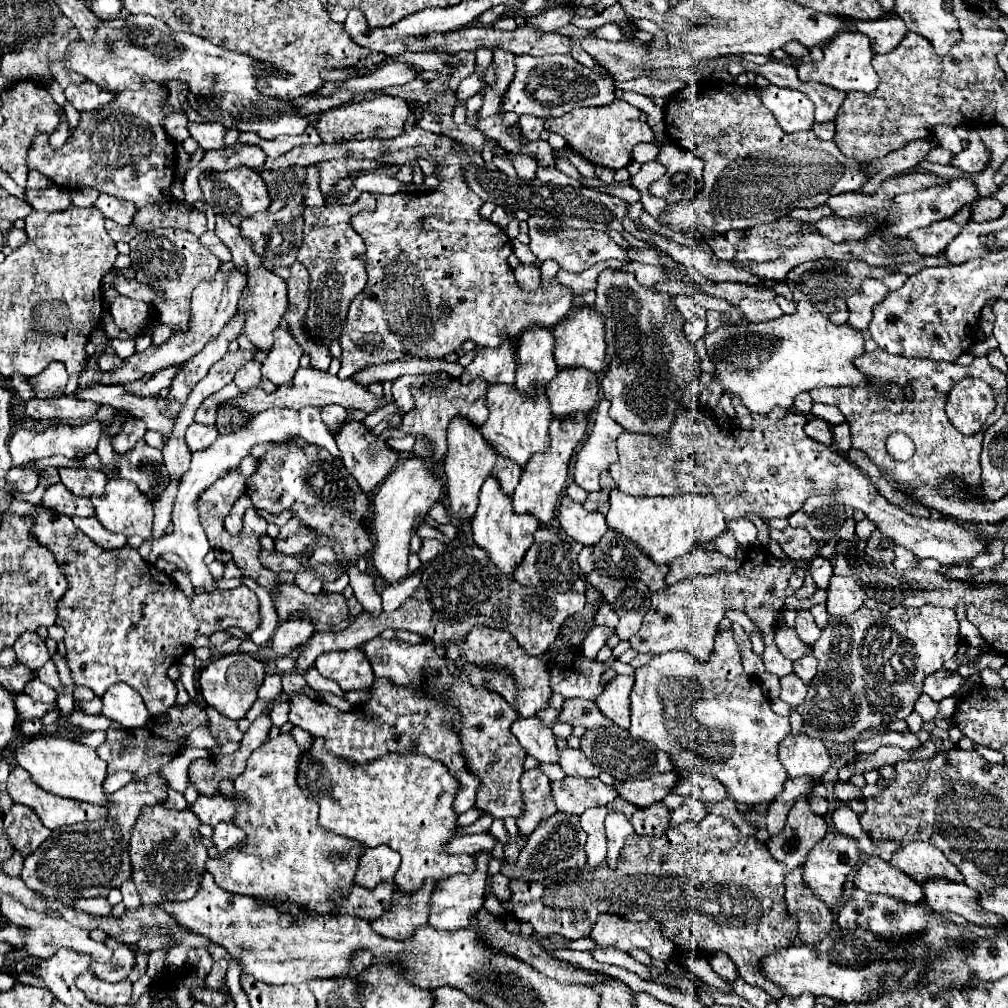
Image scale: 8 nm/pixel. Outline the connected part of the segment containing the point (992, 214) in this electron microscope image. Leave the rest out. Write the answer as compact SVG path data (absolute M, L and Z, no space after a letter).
M980 198L972 208L972 220L990 222L1004 214L1004 206L994 198Z

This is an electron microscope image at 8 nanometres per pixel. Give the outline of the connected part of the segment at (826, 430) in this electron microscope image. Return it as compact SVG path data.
M810 418L804 430L806 430L806 434L808 434L812 440L816 440L816 442L820 442L820 444L832 446L832 428L830 428L830 424L828 424L826 420Z

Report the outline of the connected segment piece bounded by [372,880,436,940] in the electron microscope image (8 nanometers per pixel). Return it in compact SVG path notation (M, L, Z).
M428 880L412 896L394 894L394 906L372 922L372 930L384 938L410 940L418 926L428 924L428 900L432 898L432 888L436 888L436 884Z

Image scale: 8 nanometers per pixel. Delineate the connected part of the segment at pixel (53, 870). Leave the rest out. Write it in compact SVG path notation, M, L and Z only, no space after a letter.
M156 776L126 784L124 788L108 796L108 816L104 816L104 820L88 824L70 824L52 830L48 840L44 840L44 844L40 844L40 848L24 860L20 878L28 884L28 888L48 896L50 900L60 900L62 904L72 904L78 898L106 898L112 888L120 888L130 878L128 848L132 828L142 808L158 804L164 798L164 780Z

